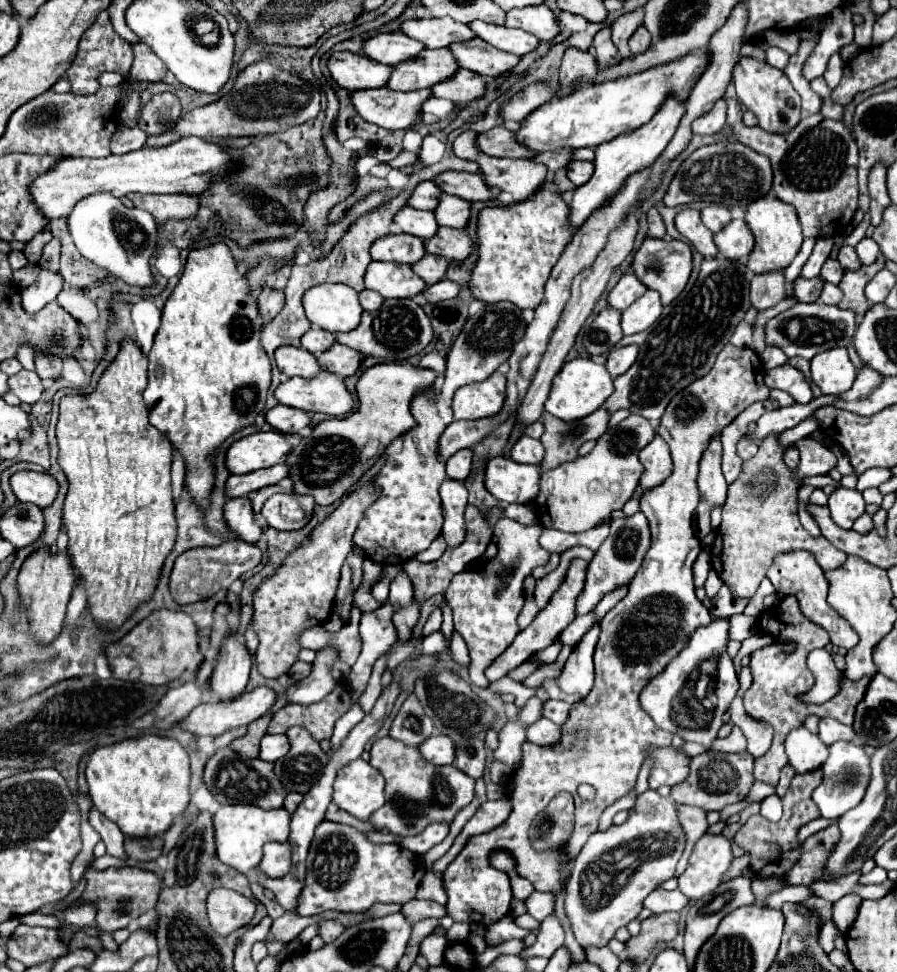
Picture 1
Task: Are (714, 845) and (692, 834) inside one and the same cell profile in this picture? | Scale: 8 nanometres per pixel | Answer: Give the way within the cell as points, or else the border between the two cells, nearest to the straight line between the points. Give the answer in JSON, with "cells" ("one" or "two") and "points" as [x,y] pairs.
{"cells":"two","points":[[678,878],[685,871],[685,868],[687,867],[689,858],[691,857],[695,844],[701,839],[701,836],[704,836],[706,833]]}

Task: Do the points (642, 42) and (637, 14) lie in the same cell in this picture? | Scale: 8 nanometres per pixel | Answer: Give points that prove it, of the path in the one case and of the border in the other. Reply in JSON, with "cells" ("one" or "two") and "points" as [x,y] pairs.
{"cells":"two","points":[[632,55],[632,52],[630,51],[628,45],[629,38],[633,35],[633,32],[635,32],[635,30],[637,30],[639,26],[644,25]]}

